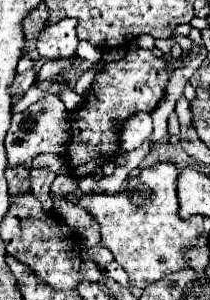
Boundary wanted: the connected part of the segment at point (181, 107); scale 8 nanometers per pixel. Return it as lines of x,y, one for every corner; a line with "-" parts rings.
183,96
179,102
177,102
177,106
175,106
175,112
177,112
177,116
179,116
179,122
187,122
187,124
191,124
191,118
193,118
193,114
191,114
191,106
189,106
189,100

